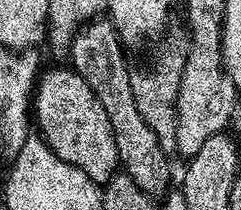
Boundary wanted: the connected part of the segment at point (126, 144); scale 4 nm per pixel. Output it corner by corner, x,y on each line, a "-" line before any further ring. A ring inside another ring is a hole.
94,18
83,23
74,36
68,60
74,71
80,74
80,78
84,78
88,86
92,86
92,94
100,98
100,106
104,106
104,114
108,114
108,122
112,122
118,162
125,175
130,176
132,182
136,182
136,186
140,186
145,192
162,194
167,191
166,183
170,180
170,164
166,161
169,160
168,153
160,146
156,134
152,134
148,122
144,122
140,110
136,110
136,98
132,98
130,81
132,69
126,65
125,54
127,55
122,41
118,39
113,20

